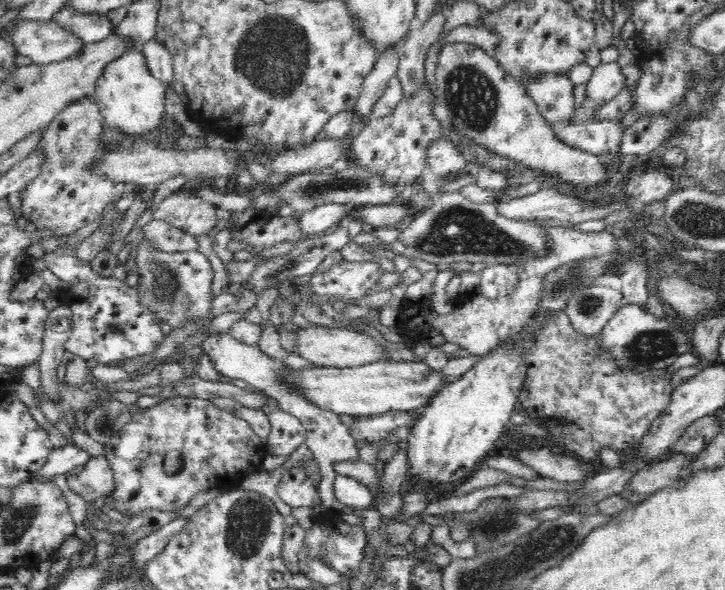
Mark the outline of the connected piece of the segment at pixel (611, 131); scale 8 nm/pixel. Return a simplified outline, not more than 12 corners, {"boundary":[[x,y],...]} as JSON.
{"boundary":[[614,121],[553,126],[562,143],[599,155],[618,152]]}

